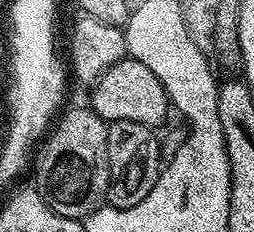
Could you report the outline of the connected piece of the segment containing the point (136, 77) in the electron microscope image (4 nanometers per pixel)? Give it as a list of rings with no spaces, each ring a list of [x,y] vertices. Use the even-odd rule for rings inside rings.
[[[124,57],[117,61],[101,78],[95,80],[90,91],[89,106],[105,121],[137,121],[152,129],[168,122],[169,100],[163,83],[149,70],[146,63],[136,59]]]

